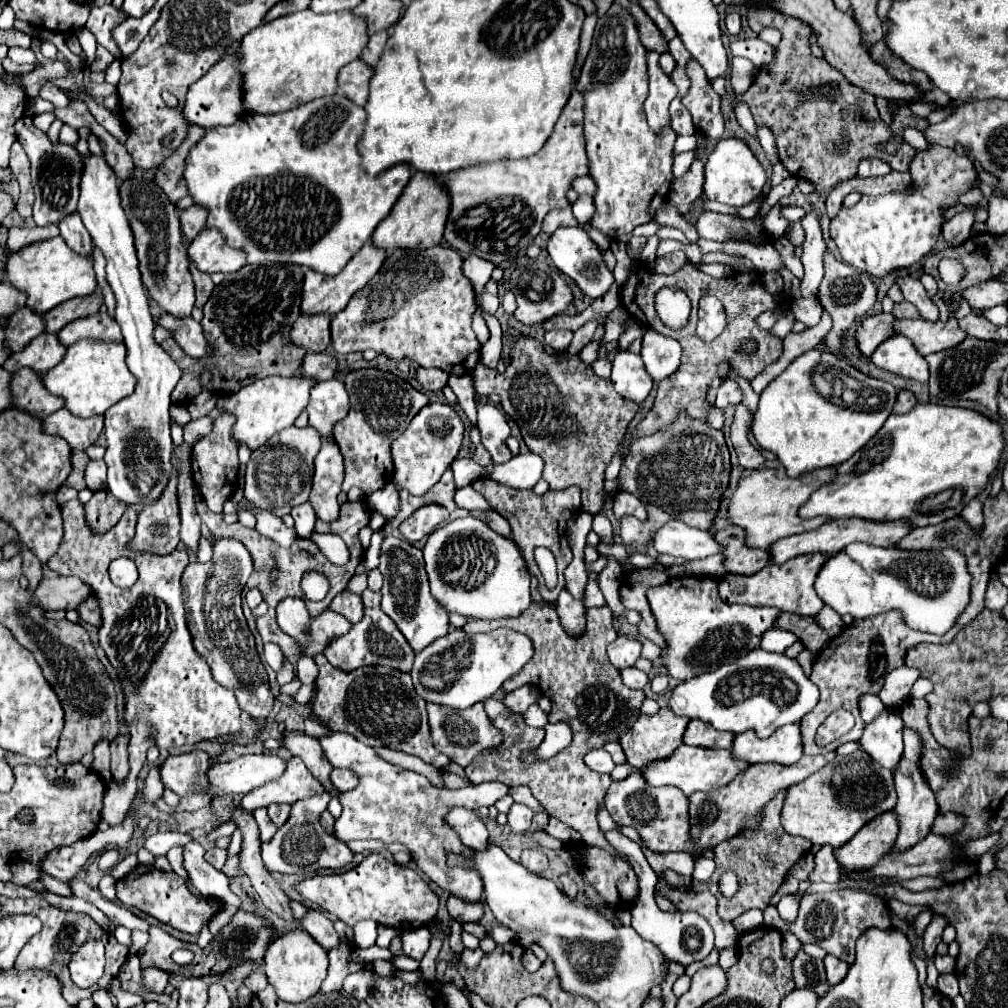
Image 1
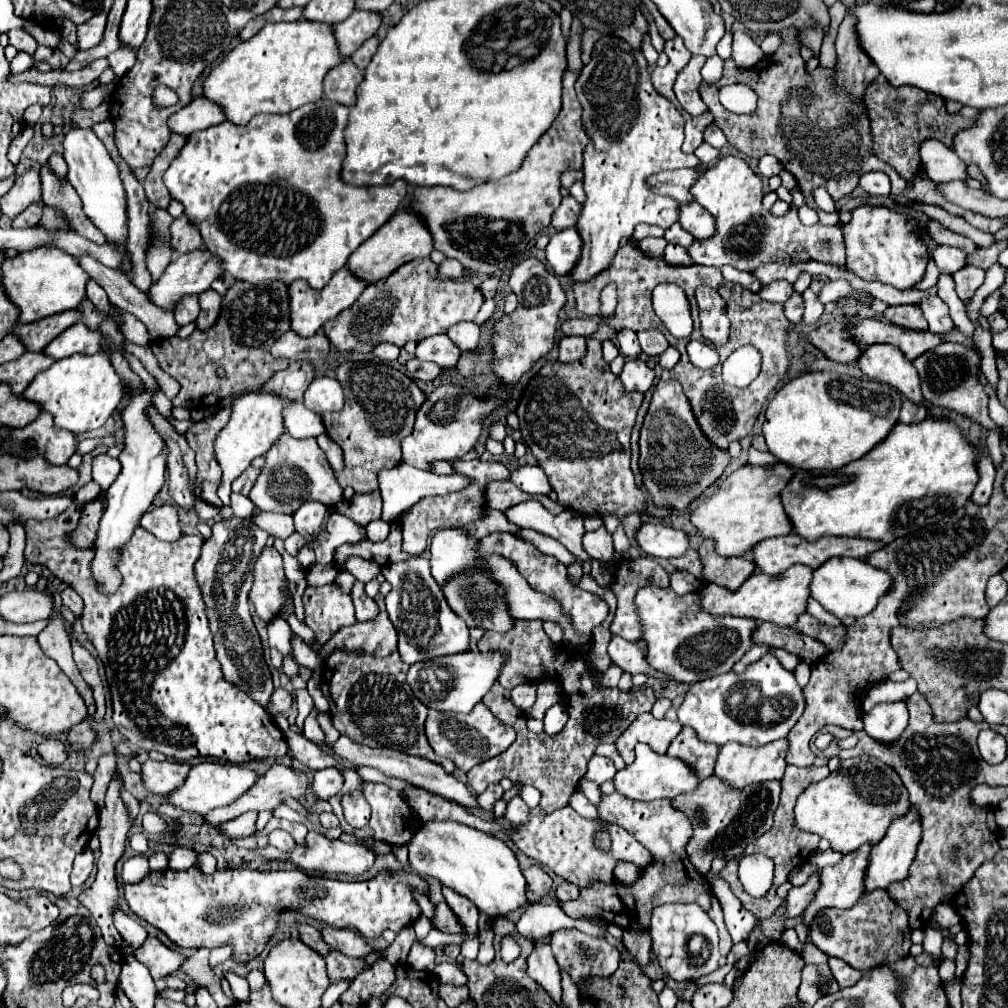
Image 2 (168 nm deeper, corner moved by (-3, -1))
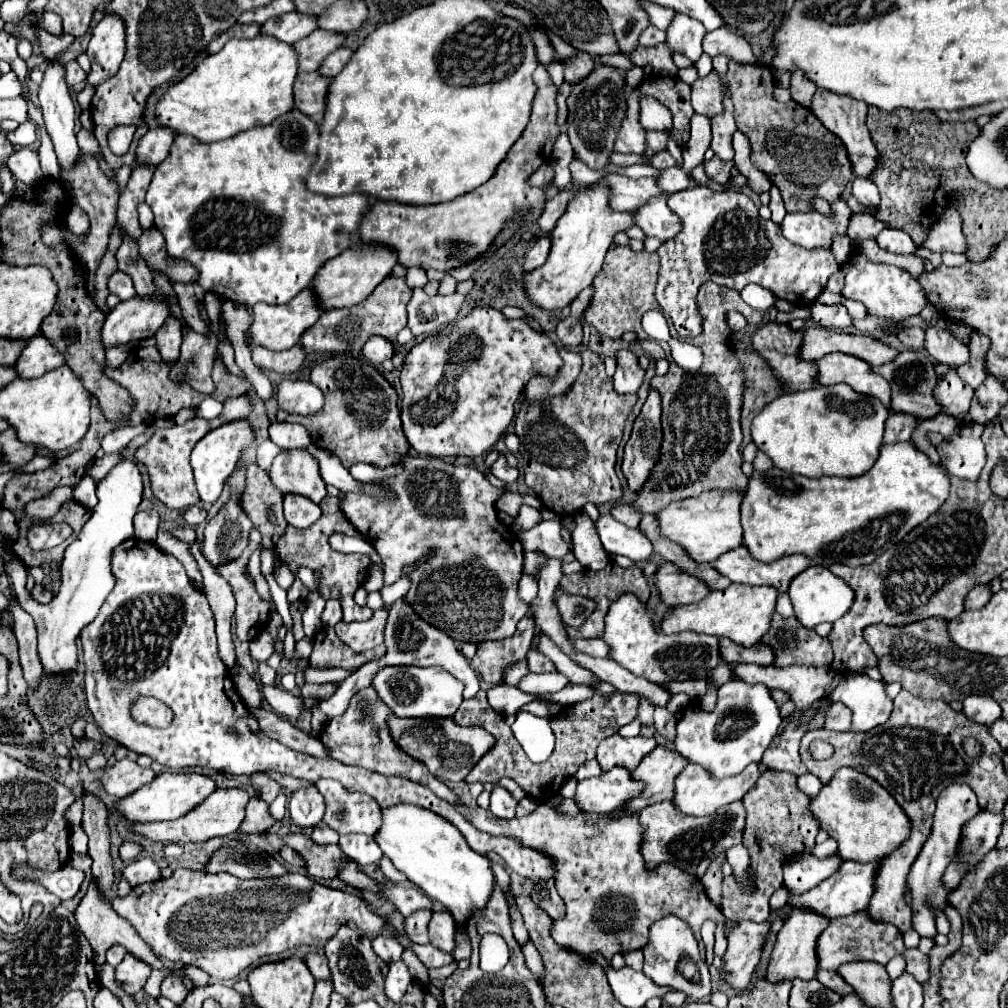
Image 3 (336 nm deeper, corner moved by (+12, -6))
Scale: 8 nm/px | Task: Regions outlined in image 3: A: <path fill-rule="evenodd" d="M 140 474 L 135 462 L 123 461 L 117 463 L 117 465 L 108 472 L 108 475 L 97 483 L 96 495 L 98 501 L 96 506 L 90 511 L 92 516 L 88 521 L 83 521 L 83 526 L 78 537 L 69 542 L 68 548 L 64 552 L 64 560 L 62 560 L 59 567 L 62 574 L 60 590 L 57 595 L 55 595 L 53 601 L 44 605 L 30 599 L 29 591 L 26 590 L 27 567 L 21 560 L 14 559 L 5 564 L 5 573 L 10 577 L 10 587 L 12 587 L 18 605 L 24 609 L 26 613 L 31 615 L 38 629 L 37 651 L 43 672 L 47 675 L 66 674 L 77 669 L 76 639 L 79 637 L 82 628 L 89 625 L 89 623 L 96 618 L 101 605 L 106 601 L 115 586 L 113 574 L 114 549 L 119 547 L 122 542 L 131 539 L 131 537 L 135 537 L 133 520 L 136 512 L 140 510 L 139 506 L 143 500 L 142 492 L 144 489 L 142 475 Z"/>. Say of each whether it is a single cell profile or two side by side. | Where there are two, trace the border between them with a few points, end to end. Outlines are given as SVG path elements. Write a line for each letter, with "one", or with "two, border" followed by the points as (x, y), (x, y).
A: one

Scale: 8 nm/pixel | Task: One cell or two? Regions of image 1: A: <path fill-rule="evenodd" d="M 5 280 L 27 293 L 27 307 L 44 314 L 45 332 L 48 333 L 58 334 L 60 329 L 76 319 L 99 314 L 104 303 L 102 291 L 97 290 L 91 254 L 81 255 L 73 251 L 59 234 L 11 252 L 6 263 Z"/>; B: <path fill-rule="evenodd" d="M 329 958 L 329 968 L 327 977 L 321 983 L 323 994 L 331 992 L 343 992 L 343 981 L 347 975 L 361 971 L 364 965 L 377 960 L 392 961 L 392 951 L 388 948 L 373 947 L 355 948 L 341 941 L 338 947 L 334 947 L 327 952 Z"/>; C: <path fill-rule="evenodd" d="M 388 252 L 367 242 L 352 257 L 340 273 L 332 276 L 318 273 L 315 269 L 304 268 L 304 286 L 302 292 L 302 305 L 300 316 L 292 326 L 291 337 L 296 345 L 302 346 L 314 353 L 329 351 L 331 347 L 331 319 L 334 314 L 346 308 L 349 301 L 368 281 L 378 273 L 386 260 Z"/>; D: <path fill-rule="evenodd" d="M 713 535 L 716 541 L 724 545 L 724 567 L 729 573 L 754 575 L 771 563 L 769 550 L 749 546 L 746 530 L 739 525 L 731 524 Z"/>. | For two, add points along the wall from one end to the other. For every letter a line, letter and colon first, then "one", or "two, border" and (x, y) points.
A: two, border (96, 290), (64, 300), (43, 313)
B: two, border (354, 947), (350, 957), (353, 960), (360, 960), (365, 963)
C: two, border (301, 312), (327, 312), (331, 316)
D: one

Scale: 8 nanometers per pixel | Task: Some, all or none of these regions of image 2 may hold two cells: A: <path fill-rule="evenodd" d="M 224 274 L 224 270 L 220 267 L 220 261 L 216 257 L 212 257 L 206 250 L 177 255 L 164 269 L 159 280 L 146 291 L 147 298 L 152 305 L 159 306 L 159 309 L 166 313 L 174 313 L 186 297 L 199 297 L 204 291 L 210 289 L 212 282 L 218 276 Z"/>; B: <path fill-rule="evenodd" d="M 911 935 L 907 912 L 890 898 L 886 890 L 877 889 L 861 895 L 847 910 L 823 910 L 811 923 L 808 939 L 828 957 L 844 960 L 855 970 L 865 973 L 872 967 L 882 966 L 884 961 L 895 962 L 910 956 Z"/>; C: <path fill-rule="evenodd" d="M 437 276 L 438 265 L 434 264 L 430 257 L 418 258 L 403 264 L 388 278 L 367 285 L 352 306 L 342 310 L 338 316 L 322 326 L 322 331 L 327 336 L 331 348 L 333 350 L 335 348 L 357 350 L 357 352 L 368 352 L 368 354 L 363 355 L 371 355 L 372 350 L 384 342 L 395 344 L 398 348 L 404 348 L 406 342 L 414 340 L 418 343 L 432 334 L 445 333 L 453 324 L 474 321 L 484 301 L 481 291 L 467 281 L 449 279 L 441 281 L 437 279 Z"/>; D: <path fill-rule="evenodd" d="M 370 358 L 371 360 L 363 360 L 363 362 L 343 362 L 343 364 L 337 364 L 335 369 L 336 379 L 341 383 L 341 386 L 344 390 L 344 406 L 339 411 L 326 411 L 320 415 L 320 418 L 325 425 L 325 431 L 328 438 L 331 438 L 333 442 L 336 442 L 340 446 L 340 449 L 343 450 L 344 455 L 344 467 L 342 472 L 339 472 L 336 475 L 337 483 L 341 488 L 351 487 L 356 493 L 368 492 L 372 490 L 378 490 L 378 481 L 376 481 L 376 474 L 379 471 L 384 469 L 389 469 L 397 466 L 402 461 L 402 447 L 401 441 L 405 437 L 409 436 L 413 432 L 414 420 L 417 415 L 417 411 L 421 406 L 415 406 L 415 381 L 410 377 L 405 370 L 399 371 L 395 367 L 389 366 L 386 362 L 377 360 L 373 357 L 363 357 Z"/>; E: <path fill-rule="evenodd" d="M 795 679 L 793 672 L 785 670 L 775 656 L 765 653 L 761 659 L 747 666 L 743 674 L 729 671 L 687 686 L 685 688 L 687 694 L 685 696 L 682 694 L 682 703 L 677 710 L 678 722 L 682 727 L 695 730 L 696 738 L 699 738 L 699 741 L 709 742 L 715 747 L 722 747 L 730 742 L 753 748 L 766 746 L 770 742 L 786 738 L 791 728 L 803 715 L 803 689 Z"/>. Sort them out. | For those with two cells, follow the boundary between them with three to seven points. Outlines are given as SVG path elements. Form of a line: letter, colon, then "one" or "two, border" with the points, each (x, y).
A: one
B: one
C: one
D: one
E: one

